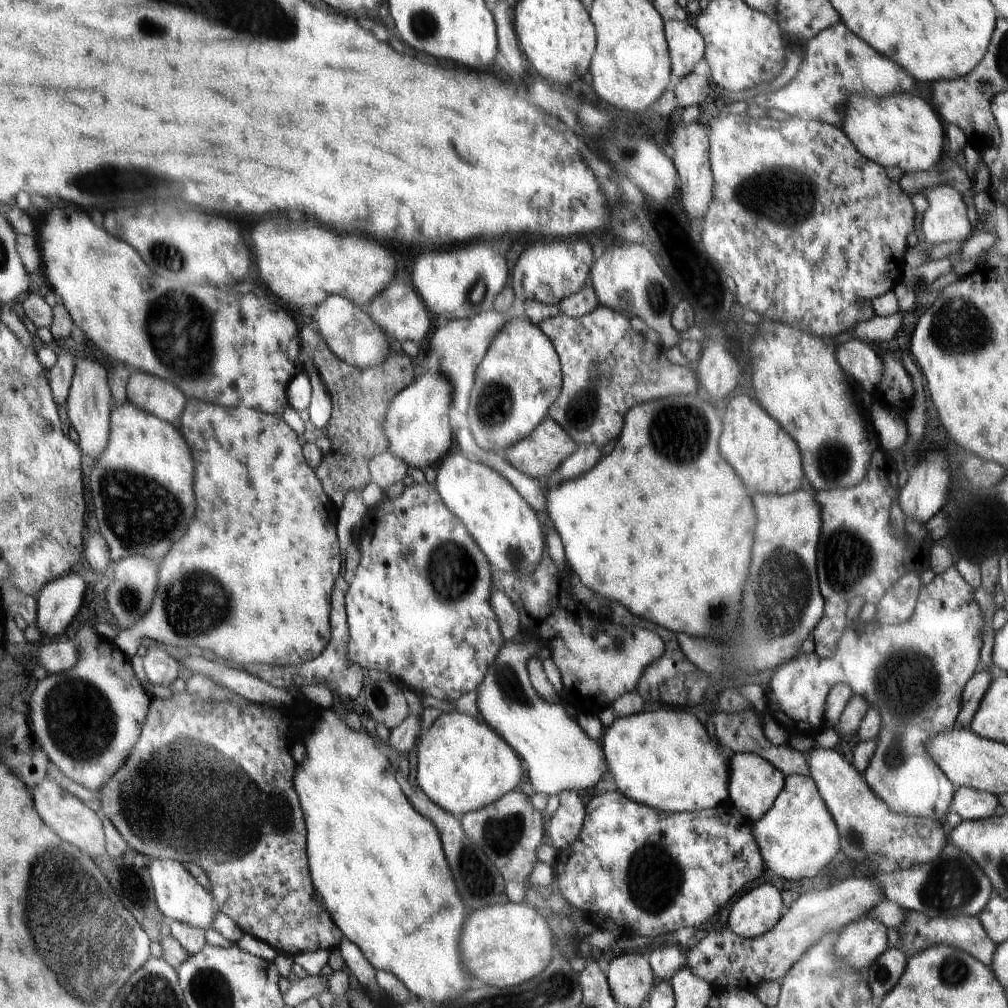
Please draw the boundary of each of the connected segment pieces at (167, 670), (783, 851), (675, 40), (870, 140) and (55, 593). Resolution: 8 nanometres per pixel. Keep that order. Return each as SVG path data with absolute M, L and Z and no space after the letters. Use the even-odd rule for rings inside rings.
M150 648L148 650L148 654L145 656L145 667L149 680L162 687L172 686L178 680L178 676L186 674L182 670L182 664L179 660L162 648Z
M791 774L786 778L785 788L781 790L775 804L766 812L765 816L758 821L752 821L752 832L756 836L761 854L768 864L770 872L778 874L786 880L802 880L802 878L814 878L824 866L828 866L830 860L835 860L841 846L838 846L838 831L825 800L821 797L817 784L811 777L801 774Z
M679 20L666 22L665 34L668 38L672 76L676 80L688 76L694 66L705 58L704 36L694 30L694 26L688 26L686 21Z
M896 93L884 97L852 96L846 106L844 125L840 129L847 134L860 154L865 155L867 159L882 166L898 166L908 173L918 172L918 170L930 171L936 162L940 162L942 150L944 150L942 122L938 120L936 112L932 110L928 101L924 102L920 95Z
M76 572L56 579L42 589L37 623L43 635L62 636L84 606L88 584Z

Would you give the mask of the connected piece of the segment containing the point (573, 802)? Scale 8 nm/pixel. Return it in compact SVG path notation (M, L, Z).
M567 790L559 794L560 805L551 816L548 840L556 851L572 846L582 828L586 811L577 790Z

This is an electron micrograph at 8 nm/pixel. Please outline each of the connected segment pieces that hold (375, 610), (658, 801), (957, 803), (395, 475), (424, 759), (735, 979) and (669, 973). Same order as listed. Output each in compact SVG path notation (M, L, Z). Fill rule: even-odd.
M414 482L398 498L384 496L376 506L367 509L360 532L361 559L345 602L350 663L358 662L368 671L390 673L416 694L430 694L438 700L452 702L465 692L479 689L505 644L500 620L497 614L494 616L490 604L491 568L481 547L474 544L468 528L443 502L436 485ZM430 624L444 624L446 630L432 632Z
M652 710L616 717L600 740L610 776L616 788L634 802L670 812L698 812L723 804L731 805L730 780L734 753L722 746L714 730L694 710Z
M958 787L953 807L963 821L979 821L993 817L999 802L1000 798L989 792Z
M389 450L370 461L370 470L373 483L377 484L383 491L392 484L402 482L402 479L409 474L408 463L393 455Z
M456 711L444 712L424 732L418 745L418 752L416 752L416 760L418 786L432 802L458 818L464 813L473 813L484 809L485 806L493 805L506 793L516 788L522 780L522 766L513 747L486 722L482 724L477 718Z
M859 873L842 880L834 879L831 886L802 894L784 917L768 933L753 939L742 938L725 926L721 931L707 932L687 955L687 967L695 977L708 983L713 998L727 991L753 992L762 982L780 982L786 973L827 934L841 931L852 921L862 919L872 908L884 901L881 887L874 875Z
M674 944L666 948L652 950L647 955L648 962L660 981L669 981L677 972L680 972L686 964L686 950L688 945Z

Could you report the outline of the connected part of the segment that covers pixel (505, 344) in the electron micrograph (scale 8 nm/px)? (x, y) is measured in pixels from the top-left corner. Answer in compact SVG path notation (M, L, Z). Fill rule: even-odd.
M520 311L512 313L508 324L498 332L498 337L489 346L485 358L478 366L476 375L468 410L470 432L478 446L502 456L517 442L525 441L548 416L549 406L558 398L563 385L561 364L553 344L540 326L531 323Z

